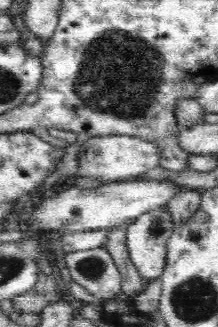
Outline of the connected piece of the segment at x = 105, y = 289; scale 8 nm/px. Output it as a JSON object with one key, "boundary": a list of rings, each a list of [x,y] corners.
{"boundary":[[[104,247],[65,253],[63,260],[72,280],[95,297],[106,302],[123,296],[121,274]]]}

